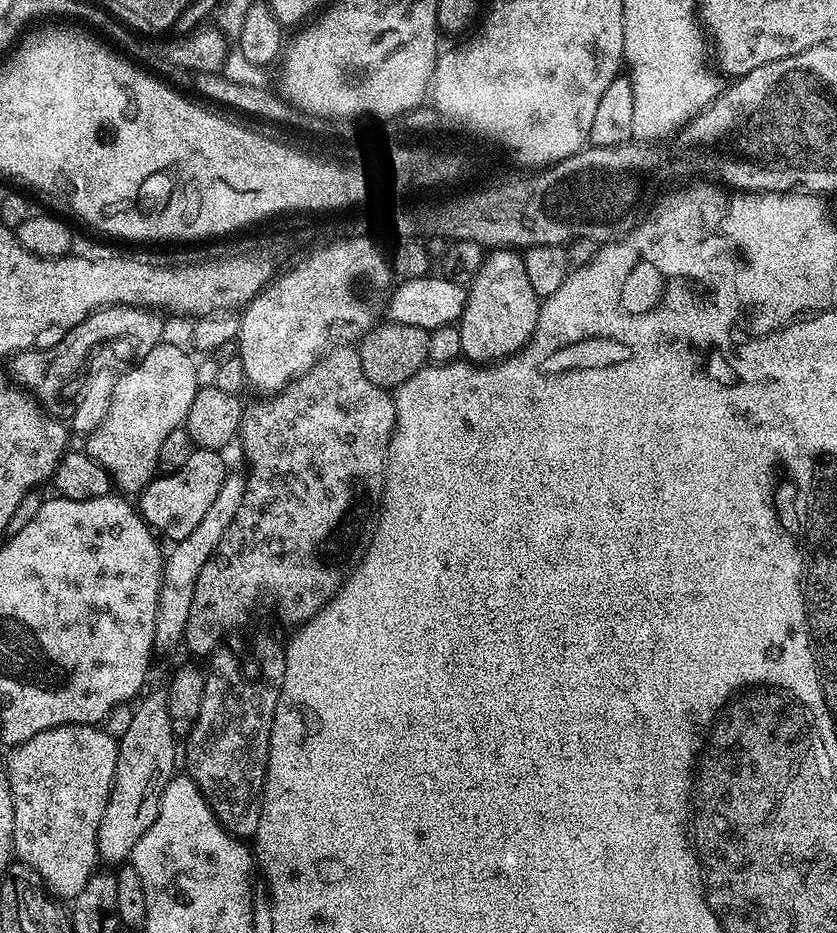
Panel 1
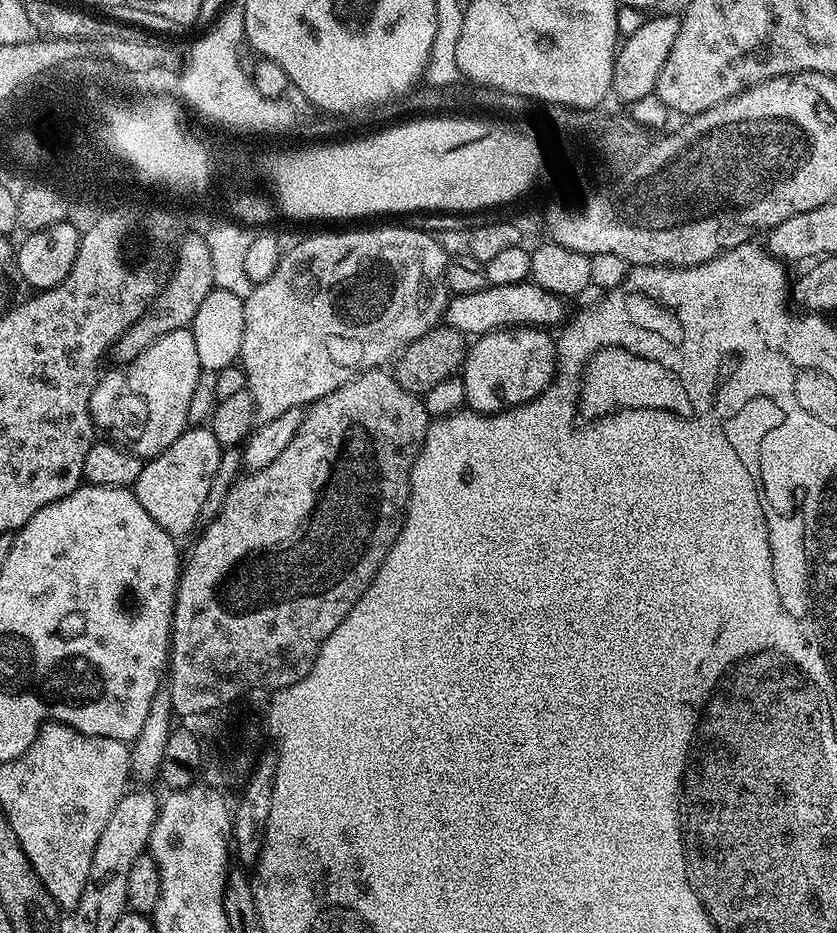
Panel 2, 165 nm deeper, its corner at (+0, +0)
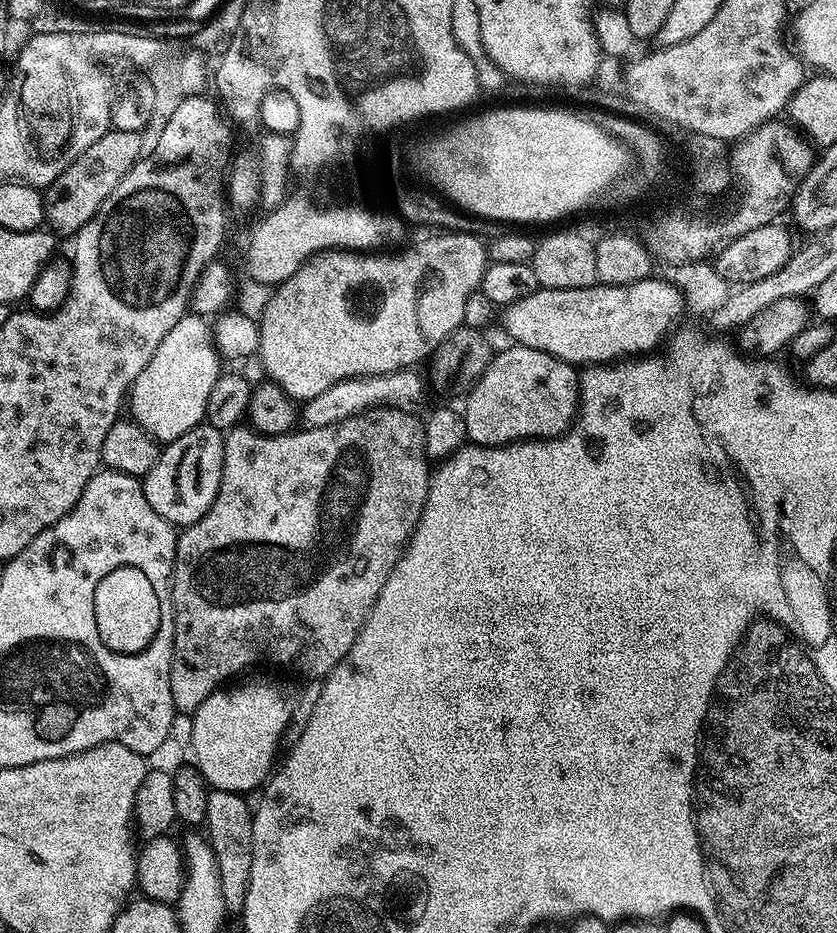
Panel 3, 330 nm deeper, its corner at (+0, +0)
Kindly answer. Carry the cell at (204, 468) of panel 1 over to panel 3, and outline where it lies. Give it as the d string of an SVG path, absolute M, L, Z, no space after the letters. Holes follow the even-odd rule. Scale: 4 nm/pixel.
M207 422L190 429L177 440L169 440L163 445L158 462L143 477L142 483L146 502L162 514L173 526L196 524L210 510L222 482L224 465L225 433L219 432Z

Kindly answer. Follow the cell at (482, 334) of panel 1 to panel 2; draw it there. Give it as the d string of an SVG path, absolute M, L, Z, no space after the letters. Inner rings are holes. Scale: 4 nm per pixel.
M497 328L485 336L477 336L467 349L462 367L464 402L471 411L504 412L538 398L552 385L556 376L556 341L551 331L542 328Z

